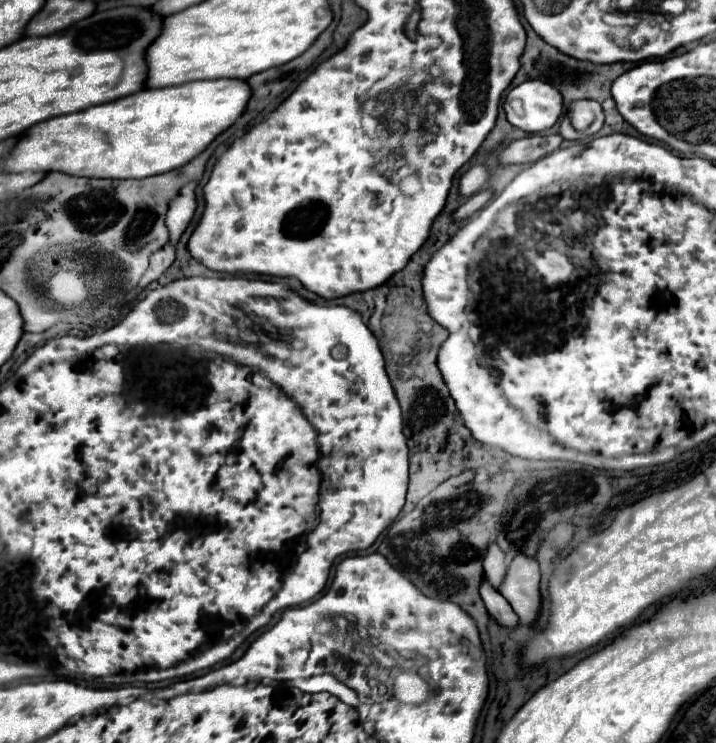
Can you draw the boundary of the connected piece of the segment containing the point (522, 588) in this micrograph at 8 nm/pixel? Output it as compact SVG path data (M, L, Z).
M517 554L507 564L507 574L501 582L501 594L509 600L511 608L523 624L533 624L539 614L539 564L535 558Z

